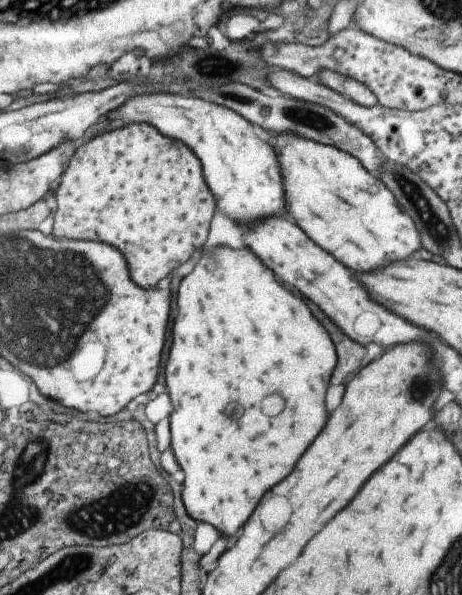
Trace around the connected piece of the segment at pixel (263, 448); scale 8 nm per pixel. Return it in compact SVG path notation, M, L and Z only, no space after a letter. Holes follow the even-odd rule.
M217 246L214 247L214 250L206 250L198 258L190 274L184 276L176 288L176 316L172 320L170 348L168 348L168 358L164 364L164 384L166 384L168 396L170 396L170 402L174 408L167 418L170 426L170 448L172 448L172 454L178 462L178 466L184 472L181 500L192 520L214 524L216 530L230 536L230 534L234 534L234 530L240 524L246 522L246 518L252 514L252 510L260 502L262 494L266 490L270 490L276 482L286 478L286 474L290 474L296 460L302 456L302 452L308 448L308 444L314 440L314 436L320 432L322 424L326 422L326 412L324 412L322 400L324 400L324 392L326 392L334 362L336 362L334 346L332 346L326 330L314 320L314 316L304 306L304 302L298 296L286 292L276 282L274 274L270 270L266 270L266 266L262 266L262 262L250 250L246 250L246 248L234 250L229 246ZM270 392L280 394L284 398L284 404L286 404L284 410L274 418L268 418L260 412L260 400L264 394L270 394Z

